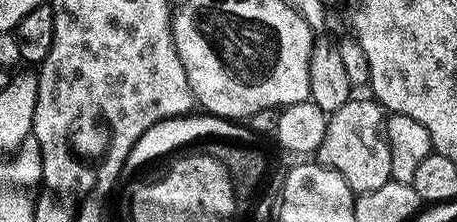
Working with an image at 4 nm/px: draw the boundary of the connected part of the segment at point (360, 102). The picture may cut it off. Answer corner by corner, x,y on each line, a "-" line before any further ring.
350,98
339,110
328,116
326,132
322,144
315,152
316,162
323,167
331,167
335,173
347,181
347,185
357,195
379,189
392,180
391,153
383,130
383,108
372,98

